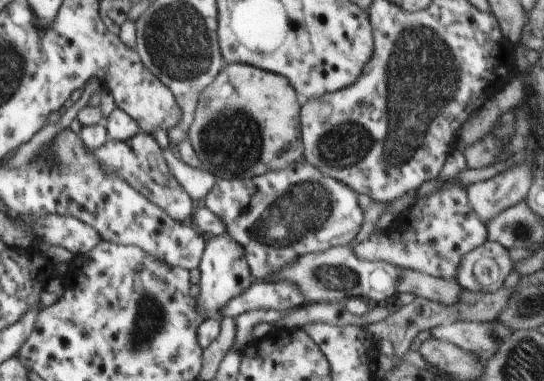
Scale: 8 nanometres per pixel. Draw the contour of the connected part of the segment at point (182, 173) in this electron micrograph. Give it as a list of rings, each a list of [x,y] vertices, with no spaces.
[[[169,147],[163,150],[163,154],[175,178],[183,185],[191,198],[198,201],[198,204],[203,201],[217,182],[217,177],[209,171],[202,171],[199,174],[195,169],[186,167],[185,163],[180,161]]]

